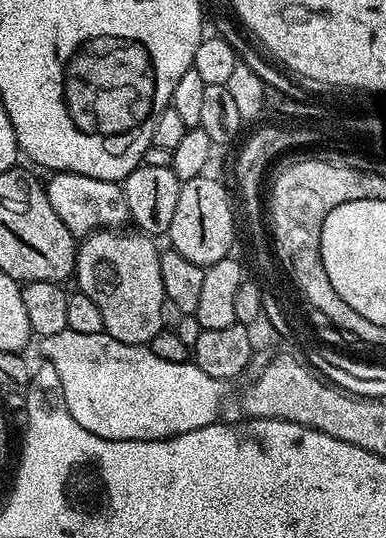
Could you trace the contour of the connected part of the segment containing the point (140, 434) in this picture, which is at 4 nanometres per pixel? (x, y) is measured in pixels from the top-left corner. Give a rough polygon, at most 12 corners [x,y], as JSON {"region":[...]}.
{"region":[[107,332],[42,337],[65,406],[106,440],[220,419],[228,381]]}

